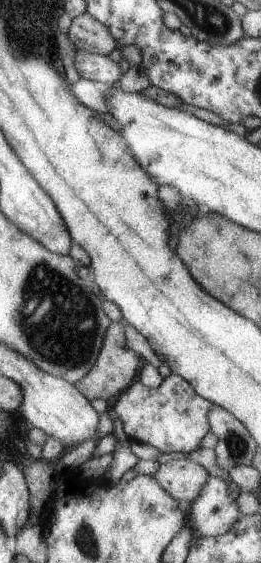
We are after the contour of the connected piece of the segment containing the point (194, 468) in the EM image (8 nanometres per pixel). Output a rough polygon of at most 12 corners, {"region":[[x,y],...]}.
{"region":[[188,458],[151,476],[175,500],[194,501],[210,477]]}

